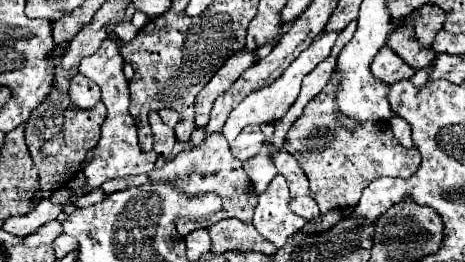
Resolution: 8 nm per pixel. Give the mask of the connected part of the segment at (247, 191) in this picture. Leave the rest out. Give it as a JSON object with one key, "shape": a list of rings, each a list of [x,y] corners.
{"shape":[[[222,132],[208,134],[202,144],[184,148],[174,160],[166,162],[162,168],[152,170],[150,174],[106,180],[100,186],[100,190],[104,192],[104,196],[110,196],[112,192],[126,190],[130,186],[142,186],[142,184],[148,184],[148,182],[150,184],[154,184],[154,182],[176,184],[176,188],[180,188],[180,192],[184,192],[186,196],[200,196],[202,192],[214,192],[222,198],[222,208],[214,214],[202,216],[200,220],[188,220],[188,218],[176,220],[176,230],[182,236],[188,236],[190,232],[194,232],[198,228],[208,228],[208,226],[212,226],[212,224],[216,224],[224,218],[238,218],[242,222],[252,222],[252,214],[254,214],[254,208],[258,203],[258,197],[252,192],[251,181],[244,173],[243,163],[232,155],[228,140],[222,136]]]}

